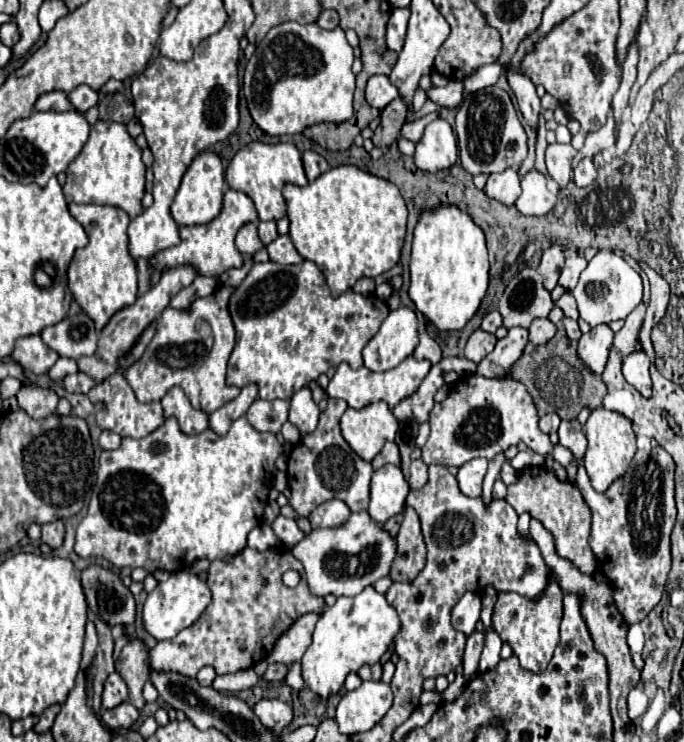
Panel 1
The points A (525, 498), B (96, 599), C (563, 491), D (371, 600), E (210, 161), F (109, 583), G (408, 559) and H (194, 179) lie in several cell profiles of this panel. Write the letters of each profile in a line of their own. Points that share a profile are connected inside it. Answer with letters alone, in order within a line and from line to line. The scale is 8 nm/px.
A C
B F
D
E H
G

